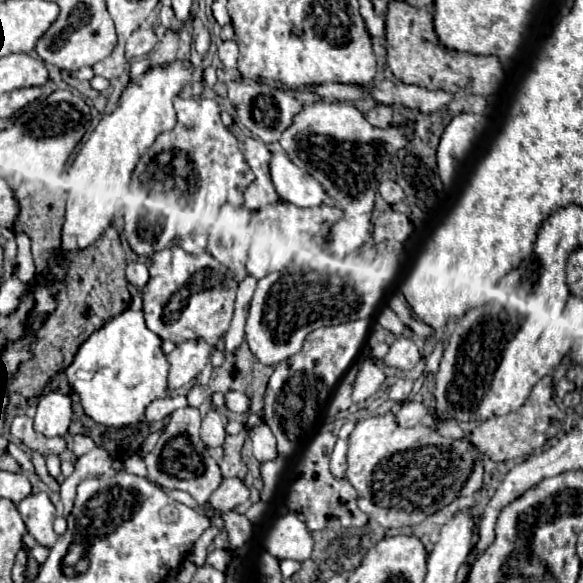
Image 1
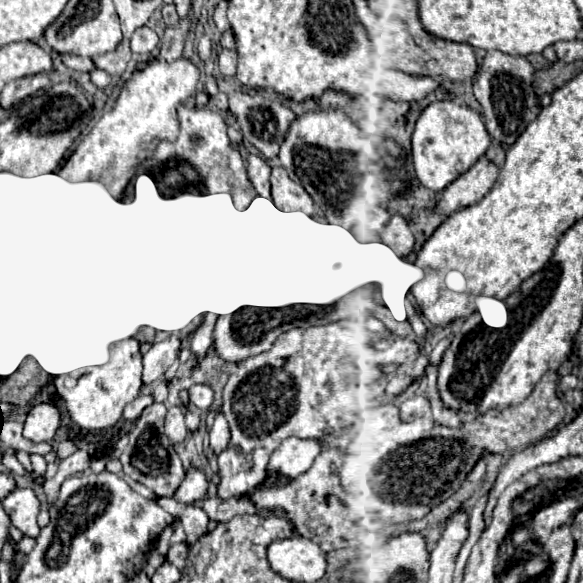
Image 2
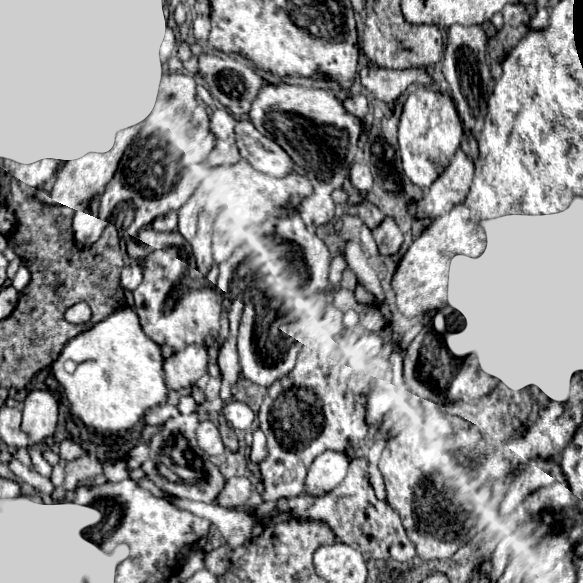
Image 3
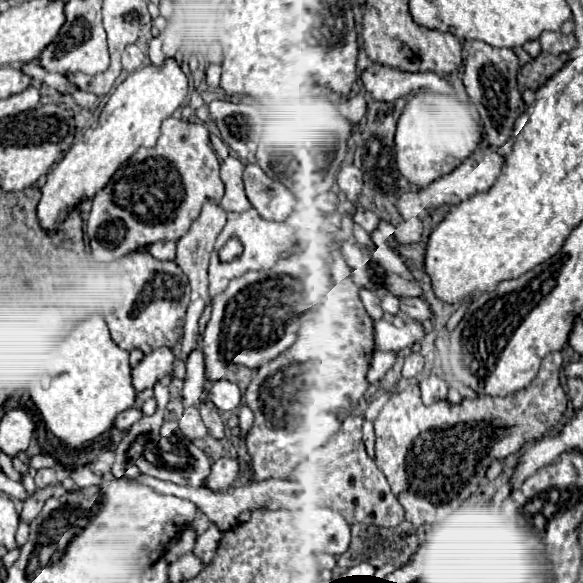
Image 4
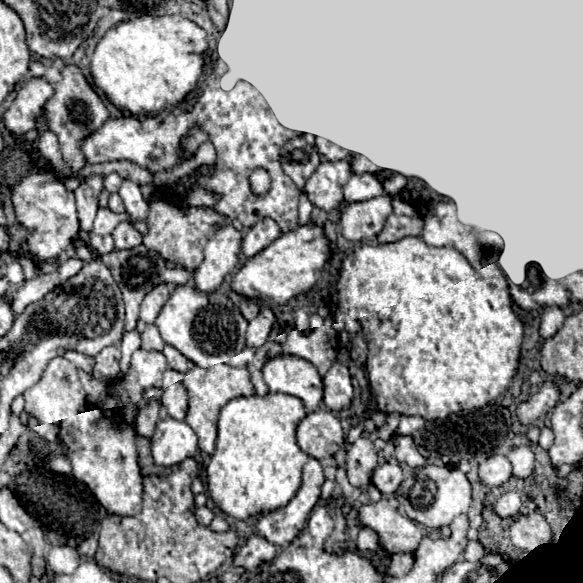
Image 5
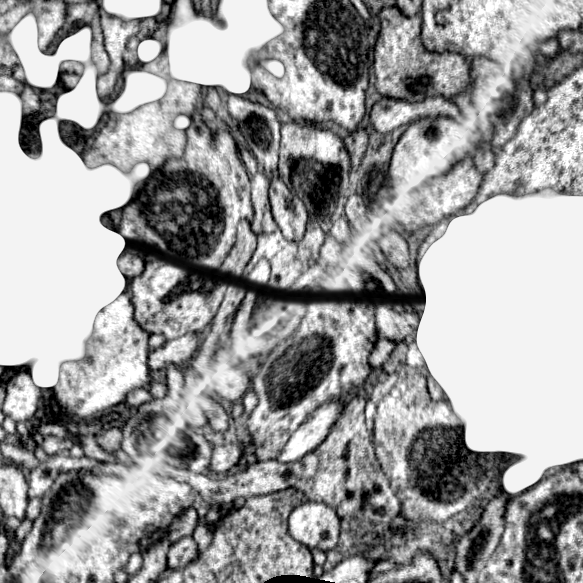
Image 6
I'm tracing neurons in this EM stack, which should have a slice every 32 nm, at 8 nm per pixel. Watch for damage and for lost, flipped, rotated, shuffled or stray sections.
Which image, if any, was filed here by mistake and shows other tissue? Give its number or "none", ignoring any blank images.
5

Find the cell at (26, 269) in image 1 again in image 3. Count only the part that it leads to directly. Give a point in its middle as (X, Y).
(20, 281)

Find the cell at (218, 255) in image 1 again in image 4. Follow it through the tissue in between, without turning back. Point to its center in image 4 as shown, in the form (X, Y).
(193, 251)

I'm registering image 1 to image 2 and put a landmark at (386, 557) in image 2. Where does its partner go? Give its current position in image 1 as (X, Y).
(380, 561)

